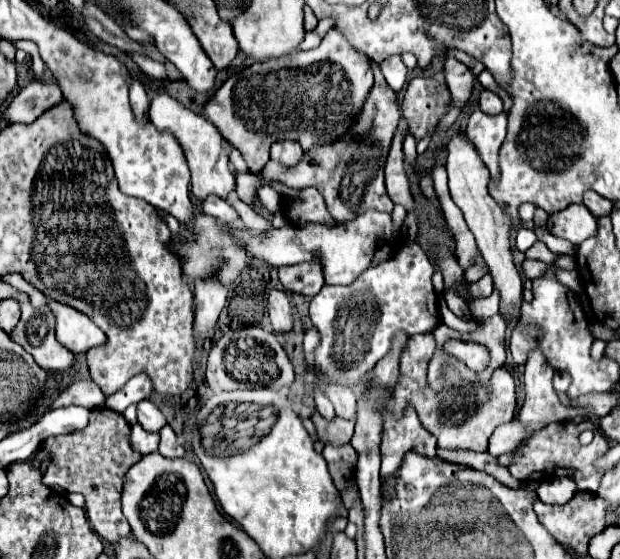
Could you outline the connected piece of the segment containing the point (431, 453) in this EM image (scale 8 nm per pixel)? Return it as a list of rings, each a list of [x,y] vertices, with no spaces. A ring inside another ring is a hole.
[[[387,407],[387,413],[383,413],[381,477],[385,481],[395,477],[403,457],[409,451],[417,451],[419,455],[436,458],[435,443],[435,437],[423,429],[415,409],[407,409],[403,419],[393,419],[391,409]]]

